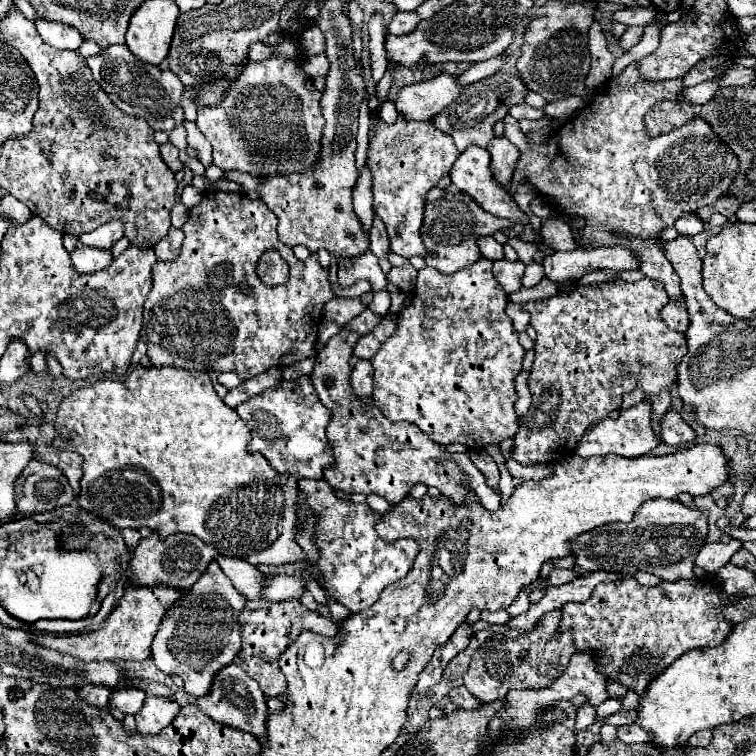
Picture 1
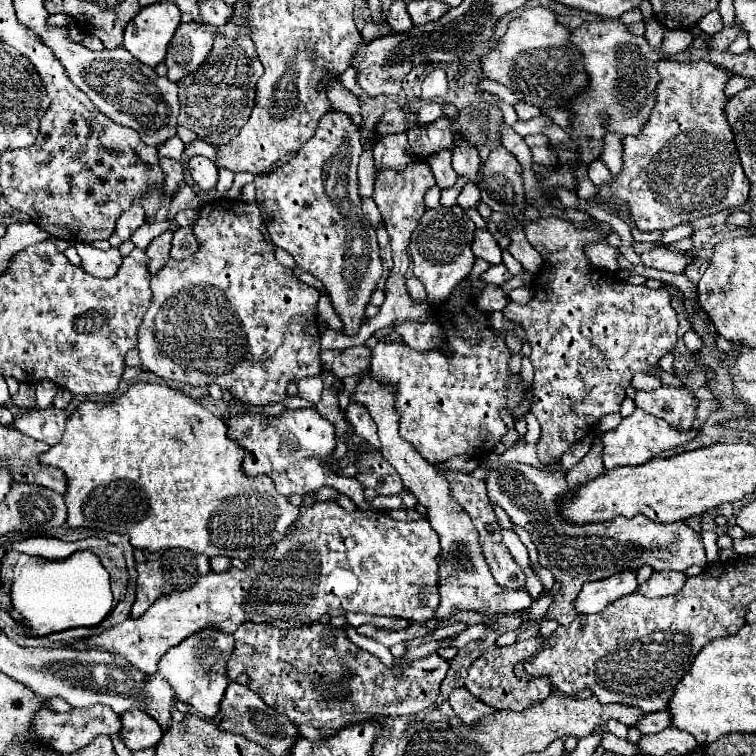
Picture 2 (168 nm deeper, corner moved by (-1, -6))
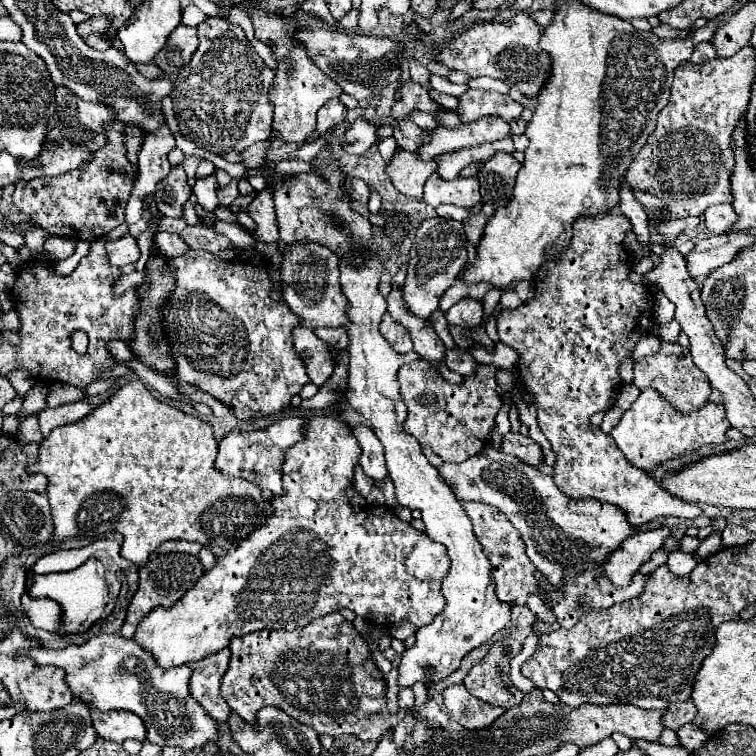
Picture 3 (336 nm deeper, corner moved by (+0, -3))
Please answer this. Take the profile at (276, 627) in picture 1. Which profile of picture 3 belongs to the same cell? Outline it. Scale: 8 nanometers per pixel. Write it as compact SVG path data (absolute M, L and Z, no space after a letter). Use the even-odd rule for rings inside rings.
M339 612L293 632L259 630L233 638L229 650L231 662L221 680L221 696L247 722L255 720L259 708L279 706L317 734L355 734L361 740L377 740L409 714L409 708L397 714L387 710L385 678L371 658L369 644Z

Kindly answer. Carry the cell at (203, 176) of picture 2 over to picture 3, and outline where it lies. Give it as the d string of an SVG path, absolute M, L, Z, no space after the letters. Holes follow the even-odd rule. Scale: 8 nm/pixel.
M215 174L211 176L205 176L205 178L197 178L195 180L195 186L193 186L193 192L197 196L197 202L205 208L207 216L205 216L205 222L211 224L215 218L213 218L213 210L219 206L217 202L217 180L215 180Z

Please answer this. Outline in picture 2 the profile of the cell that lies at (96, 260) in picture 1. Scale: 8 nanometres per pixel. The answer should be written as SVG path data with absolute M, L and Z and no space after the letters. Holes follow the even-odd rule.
M88 243L76 245L78 255L82 257L82 269L94 277L114 277L122 263L122 255L118 249L110 247L108 251L100 251Z

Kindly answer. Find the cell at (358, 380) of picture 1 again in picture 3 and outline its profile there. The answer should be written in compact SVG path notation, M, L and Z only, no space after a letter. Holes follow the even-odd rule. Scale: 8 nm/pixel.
M357 424L351 430L353 430L353 436L357 438L357 442L361 446L359 464L363 466L365 474L373 480L383 480L387 476L387 468L385 468L385 458L383 458L379 438L365 424Z

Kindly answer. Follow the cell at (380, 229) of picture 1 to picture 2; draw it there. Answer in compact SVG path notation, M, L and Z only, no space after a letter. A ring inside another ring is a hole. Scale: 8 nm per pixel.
M362 199L362 213L372 223L372 227L378 227L378 223L382 221L382 217L378 213L378 207L376 207L376 203L372 199Z

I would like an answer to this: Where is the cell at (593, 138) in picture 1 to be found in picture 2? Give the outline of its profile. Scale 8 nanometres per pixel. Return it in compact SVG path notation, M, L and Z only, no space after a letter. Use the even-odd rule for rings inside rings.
M658 61L658 71L662 73L662 85L658 85L658 103L654 113L638 137L626 137L622 173L612 177L610 185L600 187L602 199L610 203L604 209L612 215L618 215L612 197L626 199L632 221L640 231L672 229L680 223L690 223L698 217L706 217L724 209L740 209L748 201L748 181L740 165L734 135L726 121L728 97L724 89L730 79L730 69L706 61Z

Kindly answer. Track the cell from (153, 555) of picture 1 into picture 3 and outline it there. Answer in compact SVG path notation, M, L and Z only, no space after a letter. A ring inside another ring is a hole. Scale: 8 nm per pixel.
M167 554L167 556L161 556L159 560L161 560L159 568L151 568L149 564L139 568L139 588L137 588L135 596L131 598L127 618L125 618L125 624L121 628L123 638L133 636L137 624L143 620L143 616L149 610L153 610L157 606L163 606L163 608L173 606L203 576L203 566L201 566L197 556L191 556L191 554Z

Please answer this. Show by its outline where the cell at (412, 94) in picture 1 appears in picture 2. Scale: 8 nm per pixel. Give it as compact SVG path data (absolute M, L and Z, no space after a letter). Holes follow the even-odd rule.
M396 109L396 111L388 111L388 113L380 115L374 125L374 131L380 137L384 137L384 135L394 135L394 133L404 133L412 125L416 125L416 115L414 113L404 115L402 111Z

